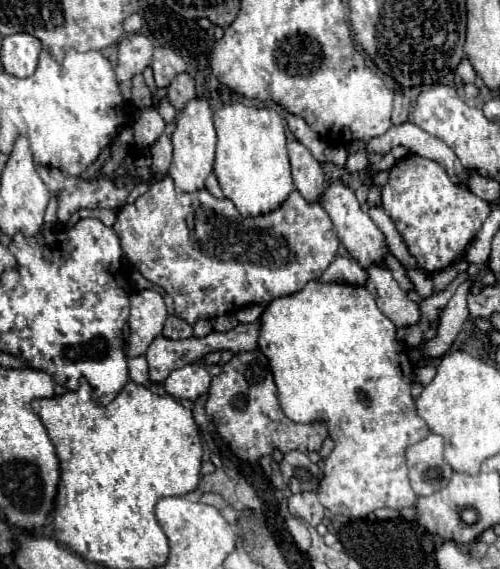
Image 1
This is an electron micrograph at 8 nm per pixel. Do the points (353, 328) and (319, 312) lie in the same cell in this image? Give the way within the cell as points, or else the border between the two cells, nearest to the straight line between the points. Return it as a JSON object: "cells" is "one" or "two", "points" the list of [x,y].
{"cells":"one","points":[[333,309]]}

